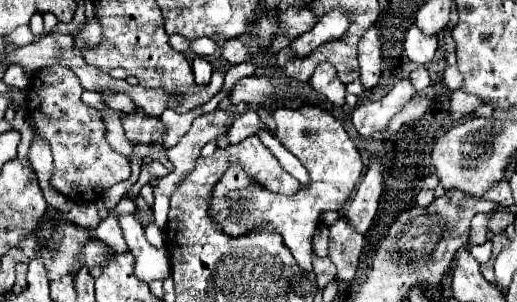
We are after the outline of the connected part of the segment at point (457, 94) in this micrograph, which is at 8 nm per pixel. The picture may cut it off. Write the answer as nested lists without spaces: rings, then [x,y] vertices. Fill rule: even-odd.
[[[452,91],[450,95],[450,115],[452,119],[460,119],[464,115],[470,115],[474,113],[476,107],[480,107],[484,101],[476,95],[470,95],[470,93],[464,93],[464,91]]]

